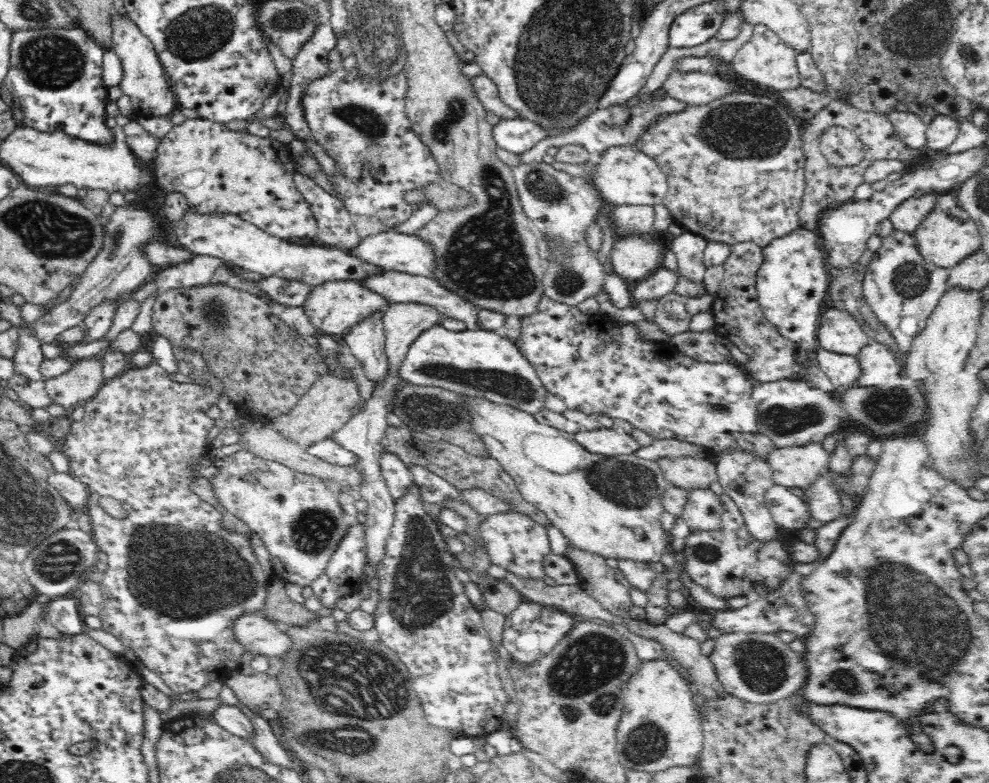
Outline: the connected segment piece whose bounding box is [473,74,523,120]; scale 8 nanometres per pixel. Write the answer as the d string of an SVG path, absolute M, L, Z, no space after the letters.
M483 74L473 78L473 86L475 86L476 96L482 101L482 105L486 111L496 114L501 120L523 119L523 115L517 112L512 106L505 104L498 85L496 85L488 76Z

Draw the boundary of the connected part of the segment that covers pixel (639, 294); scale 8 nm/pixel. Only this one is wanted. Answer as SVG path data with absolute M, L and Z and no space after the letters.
M664 266L658 268L654 274L636 284L636 288L629 292L632 305L644 304L646 300L660 300L662 296L674 292L678 276L678 271L674 272Z

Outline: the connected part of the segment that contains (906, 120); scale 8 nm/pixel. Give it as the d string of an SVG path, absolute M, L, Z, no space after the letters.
M893 111L886 113L893 124L896 136L910 148L925 151L927 125L912 112Z

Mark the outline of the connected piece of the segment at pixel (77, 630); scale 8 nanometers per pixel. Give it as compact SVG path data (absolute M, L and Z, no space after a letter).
M57 597L45 607L46 620L63 635L78 635L85 632L86 626L73 597Z

